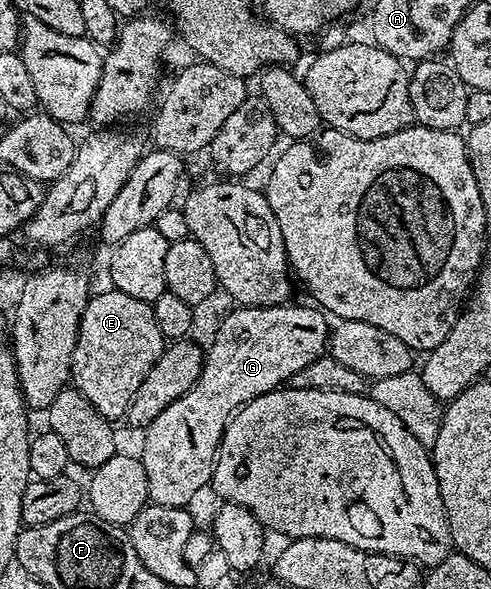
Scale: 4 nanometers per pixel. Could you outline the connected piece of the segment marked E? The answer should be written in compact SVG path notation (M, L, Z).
M106 288L102 294L94 293L79 324L75 356L71 360L72 389L79 391L105 419L124 419L128 415L135 392L139 392L139 384L143 384L143 376L151 372L155 360L159 360L166 345L167 340L159 332L159 324L155 324L150 303L135 300L135 296L127 296L127 292L112 288Z

